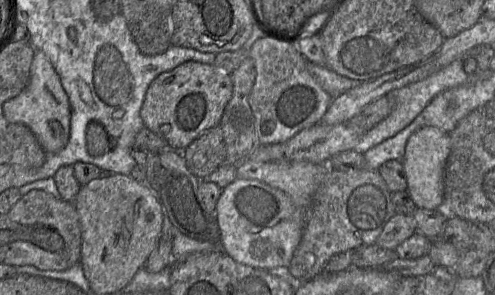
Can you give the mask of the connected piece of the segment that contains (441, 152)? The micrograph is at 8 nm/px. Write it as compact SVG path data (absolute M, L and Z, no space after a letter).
M426 126L409 137L402 163L407 176L407 190L417 208L437 209L444 201L444 168L450 153L449 133Z

